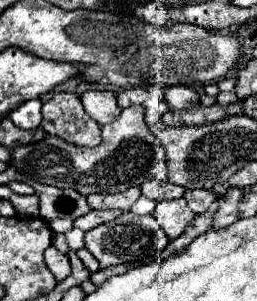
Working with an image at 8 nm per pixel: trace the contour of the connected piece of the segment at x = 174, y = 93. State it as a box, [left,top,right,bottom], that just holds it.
[165,87,199,109]

